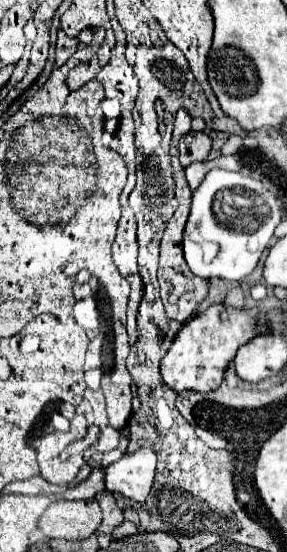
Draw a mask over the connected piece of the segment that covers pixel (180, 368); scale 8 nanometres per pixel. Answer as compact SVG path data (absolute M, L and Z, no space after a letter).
M223 302L211 304L205 312L187 318L181 330L177 332L177 338L173 340L169 352L161 358L161 376L165 384L171 386L175 392L195 390L205 394L217 390L237 350L257 336L257 318L259 308L233 308L225 306Z

